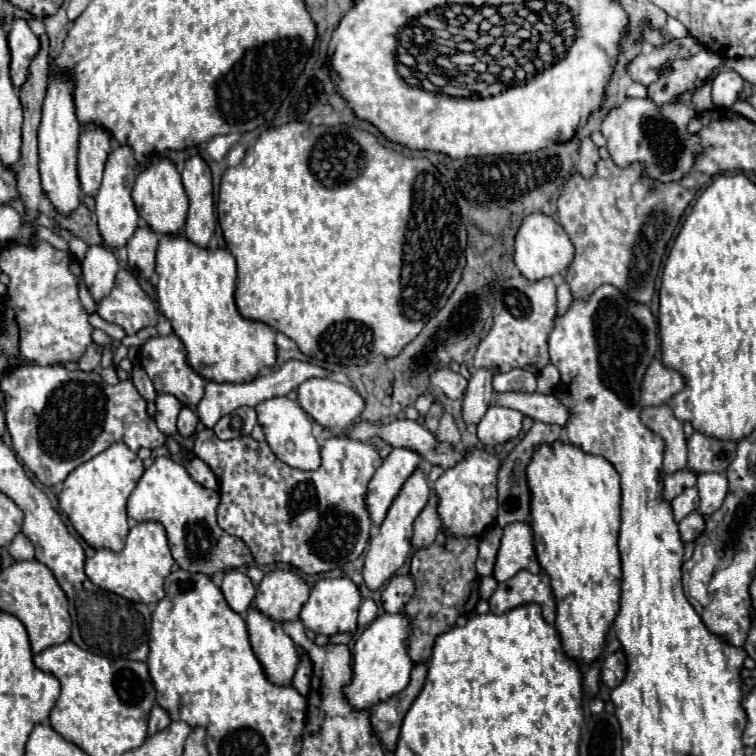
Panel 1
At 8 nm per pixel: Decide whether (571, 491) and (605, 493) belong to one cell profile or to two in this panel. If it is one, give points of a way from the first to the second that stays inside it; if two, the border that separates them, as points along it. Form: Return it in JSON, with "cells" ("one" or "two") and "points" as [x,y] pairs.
{"cells":"one","points":[[588,493]]}

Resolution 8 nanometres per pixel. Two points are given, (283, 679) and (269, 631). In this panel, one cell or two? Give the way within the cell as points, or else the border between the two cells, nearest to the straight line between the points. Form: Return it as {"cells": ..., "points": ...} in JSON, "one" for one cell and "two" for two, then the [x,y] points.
{"cells":"one","points":[[273,666]]}

